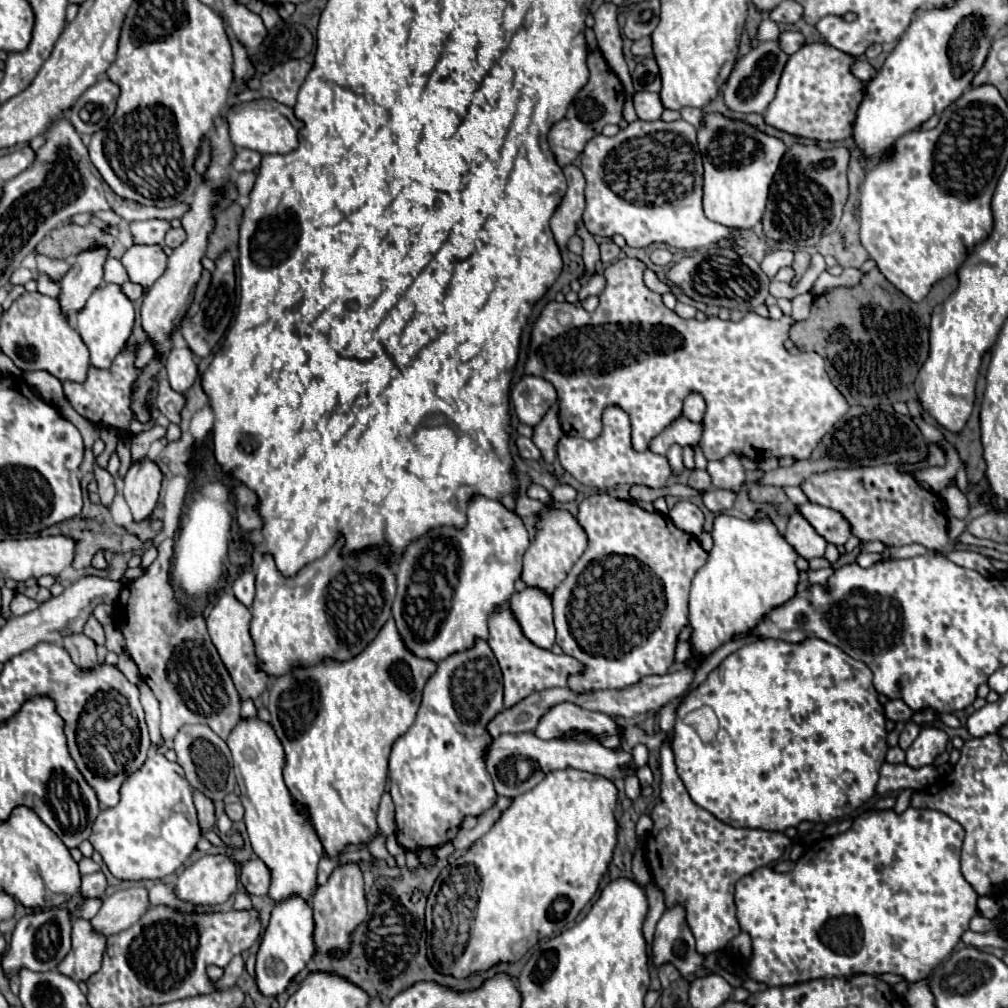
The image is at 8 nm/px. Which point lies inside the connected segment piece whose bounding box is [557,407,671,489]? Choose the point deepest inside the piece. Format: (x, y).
(607, 461)

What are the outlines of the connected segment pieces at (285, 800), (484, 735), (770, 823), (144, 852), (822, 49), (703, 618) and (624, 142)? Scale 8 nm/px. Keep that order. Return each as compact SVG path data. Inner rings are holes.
M257 715L249 719L239 719L233 727L231 735L227 737L227 745L233 753L235 761L235 777L241 789L241 803L245 807L245 825L247 833L253 845L253 851L259 855L259 859L265 861L265 865L271 869L271 889L269 895L275 901L287 899L289 895L299 895L309 901L309 897L317 889L317 863L323 855L323 845L315 833L315 827L311 823L311 817L307 809L293 801L285 781L283 781L283 745L279 737L275 735L275 729L271 723L261 721Z
M475 639L471 649L453 653L437 663L437 671L425 683L415 723L395 741L389 757L389 793L395 803L397 837L405 849L417 851L421 847L437 847L439 843L453 841L463 817L481 815L495 803L497 793L483 765L483 753L491 741L487 721L491 721L499 709L503 709L501 669L487 641Z
M765 637L727 655L699 687L683 697L671 747L677 773L699 807L733 827L769 831L785 831L801 821L829 823L851 817L875 795L879 769L889 749L885 711L873 687L871 669L817 637L801 643ZM699 707L711 707L719 717L717 739L709 745L703 745L699 735L681 721L685 713Z
M149 753L147 761L131 773L121 789L119 789L119 803L115 807L103 807L97 815L91 831L91 845L95 851L101 853L109 871L123 881L143 881L143 879L165 879L167 875L175 873L177 867L195 851L197 841L201 839L201 829L195 817L193 805L193 791L183 777L183 769L177 763L171 763L161 753Z
M805 43L793 53L781 73L777 95L765 111L765 123L815 141L843 141L853 133L853 123L867 83L851 73L853 55L835 49L829 43Z
M757 511L751 519L739 519L733 515L717 515L713 519L713 547L709 551L707 563L697 571L691 583L691 597L689 597L689 623L693 627L691 645L695 653L709 657L715 649L731 639L731 633L745 633L753 629L765 613L769 613L775 605L783 605L795 595L799 569L795 565L797 551L787 543L787 539L777 531L775 523L767 517L767 513Z
M683 119L665 123L657 121L635 121L621 129L613 137L597 135L583 151L581 171L587 179L585 199L587 207L583 213L585 227L599 237L611 237L615 233L623 235L629 247L649 247L651 243L665 243L675 249L695 251L719 243L727 237L737 237L739 231L713 223L705 217L701 207L701 187L703 187L703 165L697 147L697 129Z

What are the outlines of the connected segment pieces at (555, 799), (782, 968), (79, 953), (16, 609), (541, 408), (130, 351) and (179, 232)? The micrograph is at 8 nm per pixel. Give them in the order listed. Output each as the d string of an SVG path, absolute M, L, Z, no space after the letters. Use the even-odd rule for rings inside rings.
M573 767L551 771L531 791L513 797L493 827L461 857L465 867L459 861L457 867L449 869L449 875L445 867L431 889L427 923L431 923L429 959L435 969L445 975L467 977L471 971L489 969L499 961L517 961L527 953L529 945L571 927L579 911L595 895L611 861L617 843L615 803L617 787L611 779Z
M909 807L901 815L897 815L893 809L885 809L885 811L865 809L853 819L851 829L847 829L845 833L813 843L801 855L801 859L795 863L795 867L789 873L775 873L767 867L761 867L745 875L735 885L735 907L737 907L737 921L741 925L741 931L749 933L751 943L753 943L753 957L747 963L749 977L755 981L767 983L769 987L803 983L803 981L821 979L821 977L847 977L851 973L893 973L893 975L901 975L903 979L911 983L925 979L927 973L931 973L931 969L935 969L935 965L939 965L953 951L963 931L969 929L971 917L977 915L975 889L965 881L965 877L961 875L961 865L959 865L963 835L965 835L963 827L941 811Z
M87 919L73 921L73 947L71 953L59 963L59 971L73 981L85 981L91 973L99 971L105 949L105 935L95 931Z
M19 593L19 595L15 595L13 597L13 601L11 601L11 615L23 615L23 613L29 613L29 611L33 611L33 609L37 609L39 605L33 601L33 599L29 599L29 597L25 597L23 593Z
M521 377L513 387L511 397L517 419L531 427L535 427L557 401L555 387L541 377Z
M125 345L123 351L115 357L115 361L111 363L109 369L97 369L97 367L89 367L87 371L87 379L83 383L75 383L75 381L61 381L63 385L63 393L67 397L67 401L71 403L71 407L85 417L87 421L91 421L97 427L113 427L117 431L125 431L129 437L129 425L133 419L133 411L131 411L131 395L133 395L133 387L135 387L135 373L139 377L139 369L135 367L135 347L133 345Z
M179 227L179 229L169 229L167 235L165 235L165 245L171 247L171 249L175 249L175 247L179 247L179 245L185 241L185 237L187 237L187 233L183 231L183 227Z

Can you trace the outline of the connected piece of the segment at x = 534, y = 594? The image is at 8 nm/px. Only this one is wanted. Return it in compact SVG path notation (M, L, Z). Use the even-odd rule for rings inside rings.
M525 587L523 591L515 591L511 597L511 609L529 641L543 649L551 649L555 643L555 627L553 627L553 607L551 607L551 597L539 589L539 587Z

